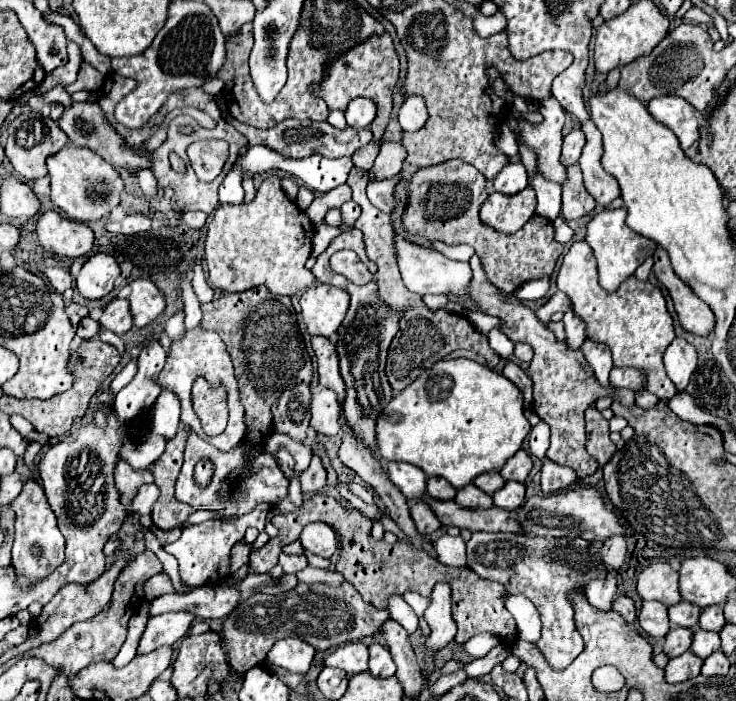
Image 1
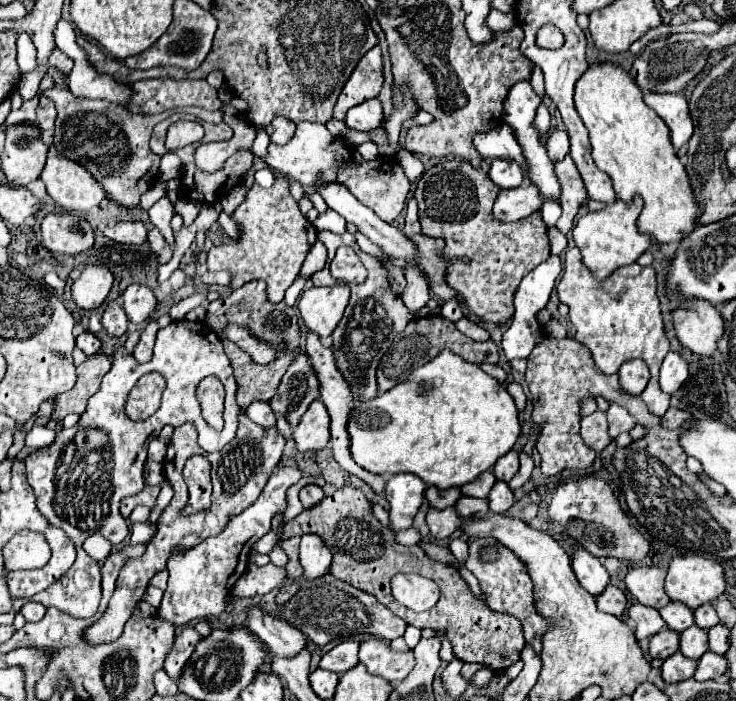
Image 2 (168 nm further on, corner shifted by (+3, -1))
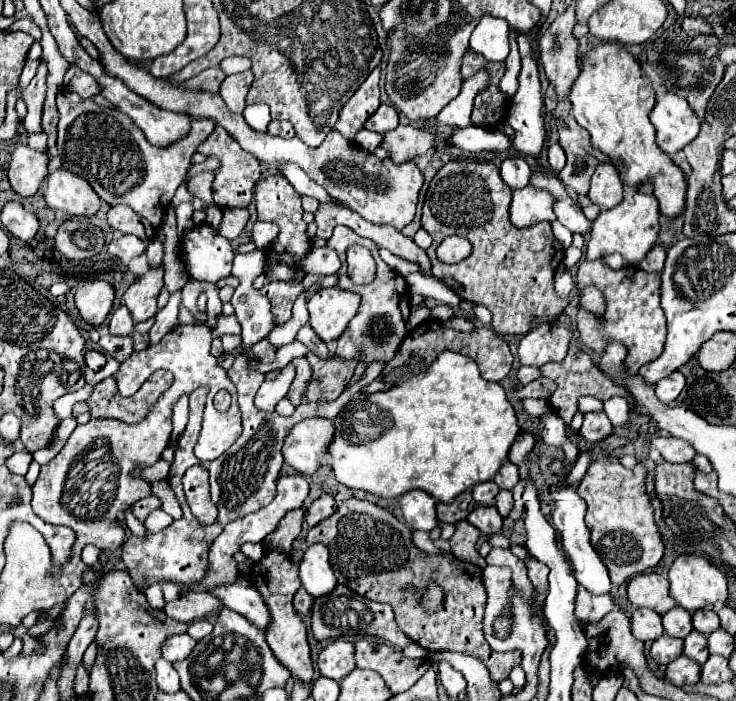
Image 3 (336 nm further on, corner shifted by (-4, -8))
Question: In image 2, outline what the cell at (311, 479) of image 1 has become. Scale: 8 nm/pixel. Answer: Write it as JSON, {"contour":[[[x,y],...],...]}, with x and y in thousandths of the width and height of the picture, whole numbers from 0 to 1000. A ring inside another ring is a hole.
{"contour":[[[418,690],[418,693],[413,693],[413,696],[408,699],[408,716],[410,716],[410,722],[413,722],[416,728],[418,728],[418,725],[427,725],[440,708],[443,708],[440,699],[438,699],[435,693],[429,693],[429,690]]]}

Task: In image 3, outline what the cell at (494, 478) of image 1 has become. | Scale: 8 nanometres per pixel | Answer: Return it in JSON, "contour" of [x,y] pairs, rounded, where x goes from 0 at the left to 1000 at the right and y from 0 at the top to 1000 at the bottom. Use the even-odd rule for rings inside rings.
{"contour":[[[659,686],[643,695],[643,712],[651,720],[670,720],[675,703],[678,703],[678,695],[673,692],[673,686]]]}

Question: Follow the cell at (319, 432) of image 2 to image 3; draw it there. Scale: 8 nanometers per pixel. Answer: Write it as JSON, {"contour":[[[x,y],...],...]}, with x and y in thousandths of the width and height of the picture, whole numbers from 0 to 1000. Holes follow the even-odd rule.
{"contour":[[[425,595],[404,603],[387,626],[387,660],[409,678],[425,678],[447,649],[447,632],[455,626],[455,606],[444,595]]]}

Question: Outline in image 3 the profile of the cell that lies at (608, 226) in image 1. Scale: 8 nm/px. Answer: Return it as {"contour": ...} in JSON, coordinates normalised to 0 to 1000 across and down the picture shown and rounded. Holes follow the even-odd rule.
{"contour":[[[863,272],[857,284],[846,284],[838,295],[817,301],[806,315],[806,327],[800,332],[800,347],[795,352],[795,367],[800,372],[841,361],[852,375],[868,378],[885,352],[895,341],[895,290],[890,278]]]}

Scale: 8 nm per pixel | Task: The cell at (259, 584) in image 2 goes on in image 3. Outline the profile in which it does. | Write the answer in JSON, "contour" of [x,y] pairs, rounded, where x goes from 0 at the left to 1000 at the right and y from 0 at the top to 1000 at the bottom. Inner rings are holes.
{"contour":[[[254,846],[251,852],[238,854],[235,860],[224,863],[224,874],[238,883],[238,886],[249,886],[249,889],[260,889],[265,883],[273,883],[281,874],[298,872],[303,866],[303,860],[295,860],[295,852],[287,846]]]}

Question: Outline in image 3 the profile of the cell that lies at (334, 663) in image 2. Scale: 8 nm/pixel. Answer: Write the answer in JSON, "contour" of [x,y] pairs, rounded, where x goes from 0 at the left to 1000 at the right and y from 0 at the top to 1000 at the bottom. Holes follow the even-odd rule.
{"contour":[[[455,914],[433,934],[433,957],[439,966],[466,971],[482,954],[482,923],[471,914]]]}

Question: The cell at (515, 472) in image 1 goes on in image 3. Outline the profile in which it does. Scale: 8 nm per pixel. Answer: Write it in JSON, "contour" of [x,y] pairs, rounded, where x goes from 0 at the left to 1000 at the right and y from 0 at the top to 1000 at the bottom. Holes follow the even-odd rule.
{"contour":[[[689,658],[678,669],[678,675],[673,678],[670,686],[678,692],[678,698],[697,698],[702,692],[702,686],[705,686],[705,669],[702,669],[702,663],[697,663],[697,660]]]}

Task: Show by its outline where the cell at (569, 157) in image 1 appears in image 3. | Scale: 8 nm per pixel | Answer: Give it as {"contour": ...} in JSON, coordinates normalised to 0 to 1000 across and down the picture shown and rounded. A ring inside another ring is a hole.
{"contour":[[[751,204],[746,213],[743,213],[743,221],[746,221],[746,235],[751,238],[751,244],[762,244],[768,238],[768,218],[765,218],[765,210],[760,204]]]}

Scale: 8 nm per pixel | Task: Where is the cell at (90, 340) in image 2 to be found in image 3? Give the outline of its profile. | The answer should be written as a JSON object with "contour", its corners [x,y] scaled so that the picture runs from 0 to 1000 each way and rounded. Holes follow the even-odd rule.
{"contour":[[[121,498],[121,501],[115,501],[115,518],[118,518],[118,524],[124,524],[126,529],[135,529],[135,526],[143,521],[143,506],[140,506],[137,501]]]}

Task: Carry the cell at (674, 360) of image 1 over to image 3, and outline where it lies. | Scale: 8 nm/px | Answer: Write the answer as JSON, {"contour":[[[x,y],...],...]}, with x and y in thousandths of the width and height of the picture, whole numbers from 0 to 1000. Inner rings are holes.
{"contour":[[[914,529],[909,538],[898,541],[890,549],[890,563],[901,572],[901,575],[912,575],[923,566],[923,561],[931,552],[931,535],[925,529]]]}

